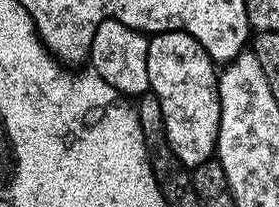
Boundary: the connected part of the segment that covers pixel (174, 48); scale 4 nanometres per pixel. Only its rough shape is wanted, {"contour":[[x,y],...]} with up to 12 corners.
{"contour":[[182,30],[149,39],[149,93],[184,167],[215,157],[216,63]]}

